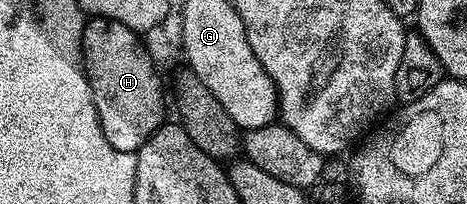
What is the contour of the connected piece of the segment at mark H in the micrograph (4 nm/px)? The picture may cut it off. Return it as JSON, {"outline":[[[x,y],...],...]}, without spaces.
{"outline":[[[90,17],[85,24],[81,37],[81,49],[85,63],[85,75],[93,89],[93,103],[99,116],[99,124],[103,128],[103,136],[107,136],[107,144],[111,148],[119,148],[119,152],[136,152],[142,144],[155,133],[166,121],[165,94],[161,91],[161,78],[153,67],[153,58],[145,51],[140,42],[138,31],[127,28],[119,20]]]}

